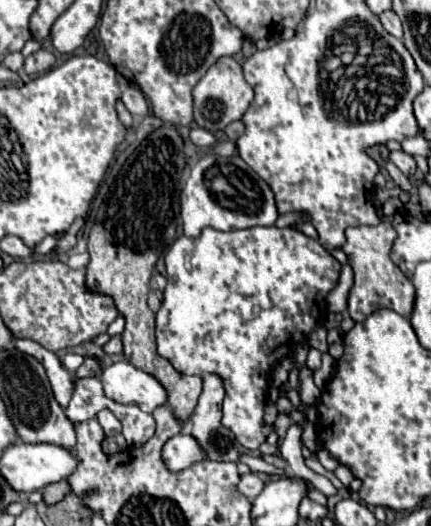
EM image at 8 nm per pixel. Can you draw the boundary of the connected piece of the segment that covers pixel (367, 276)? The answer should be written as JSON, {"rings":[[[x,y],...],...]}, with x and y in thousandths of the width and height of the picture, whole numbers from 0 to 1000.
{"rings":[[[884,420],[879,428],[861,428],[861,432],[847,432],[847,428],[810,432],[800,435],[800,451],[805,458],[791,473],[805,485],[810,504],[819,508],[819,519],[824,519],[824,538],[810,557],[814,606],[838,610],[847,606],[847,599],[856,599],[856,591],[875,591],[875,587],[907,587],[907,591],[921,591],[926,599],[949,603],[958,591],[963,546],[903,489],[907,466],[921,451],[921,439],[912,435],[912,428],[898,420]]]}

